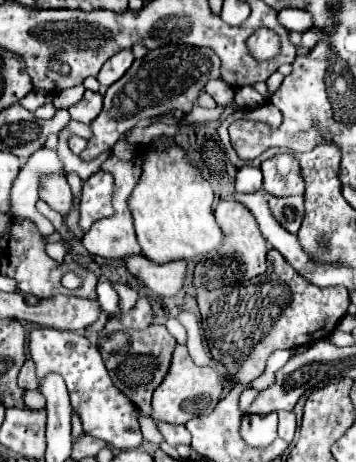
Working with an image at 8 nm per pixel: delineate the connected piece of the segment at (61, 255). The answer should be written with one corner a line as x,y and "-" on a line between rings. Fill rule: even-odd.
47,243
46,252
52,259
58,261
59,263
64,261
67,254
66,249
61,243

